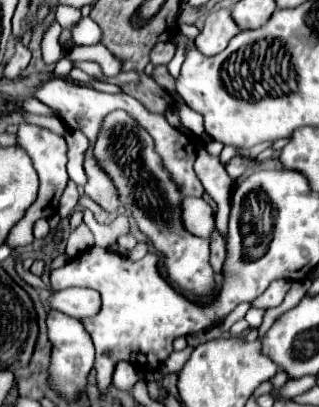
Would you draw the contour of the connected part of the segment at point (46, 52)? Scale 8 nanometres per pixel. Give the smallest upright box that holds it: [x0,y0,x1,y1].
[41,21,64,64]

